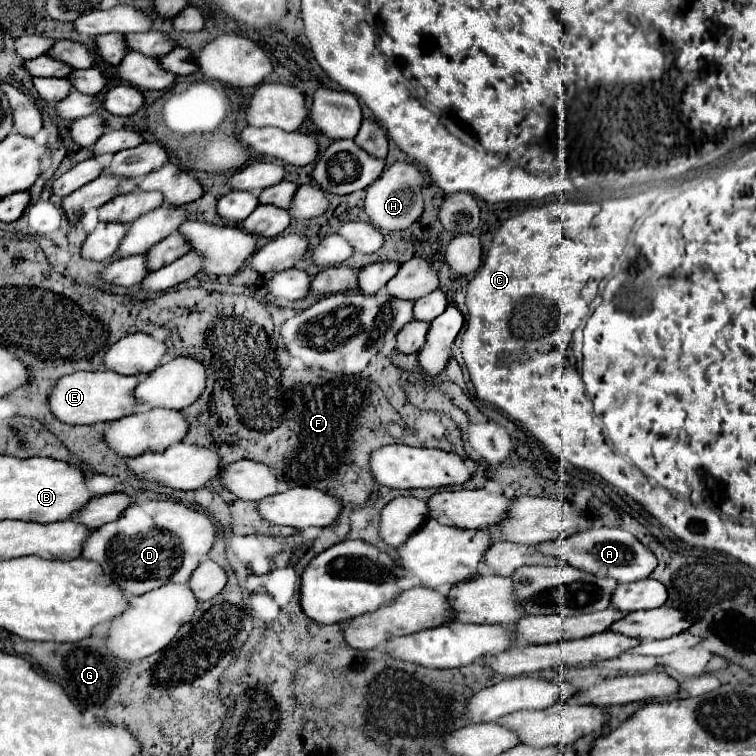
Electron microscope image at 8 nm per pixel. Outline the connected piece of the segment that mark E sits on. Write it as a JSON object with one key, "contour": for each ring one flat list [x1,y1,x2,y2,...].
{"contour":[[111,370,75,372,59,378,59,382,51,390,49,406,51,412,67,424,99,424,99,422,119,420,123,416,131,416,143,410,143,404,139,404,135,396,131,396,139,380,143,380,143,376,123,376]]}

